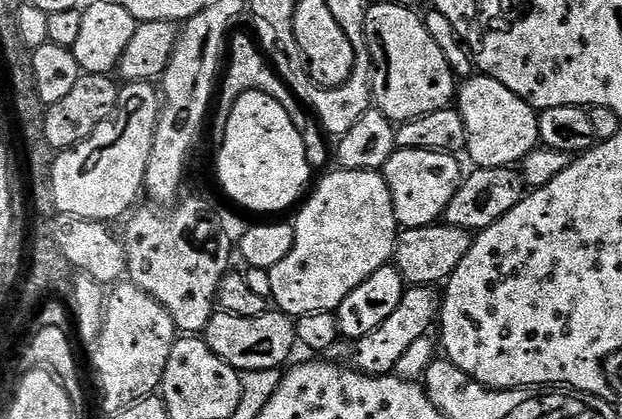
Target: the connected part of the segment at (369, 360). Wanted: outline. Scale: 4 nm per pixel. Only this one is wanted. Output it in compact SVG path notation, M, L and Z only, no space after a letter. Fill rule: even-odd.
M409 286L403 292L400 307L396 307L396 311L392 311L392 315L388 315L388 319L384 319L384 323L380 323L380 327L376 327L376 331L368 331L368 335L364 335L356 343L358 354L352 361L353 368L360 373L367 373L369 377L385 377L393 374L397 370L404 351L408 351L408 347L412 347L412 343L416 343L416 339L427 336L433 325L435 328L441 308L442 298L435 286Z

